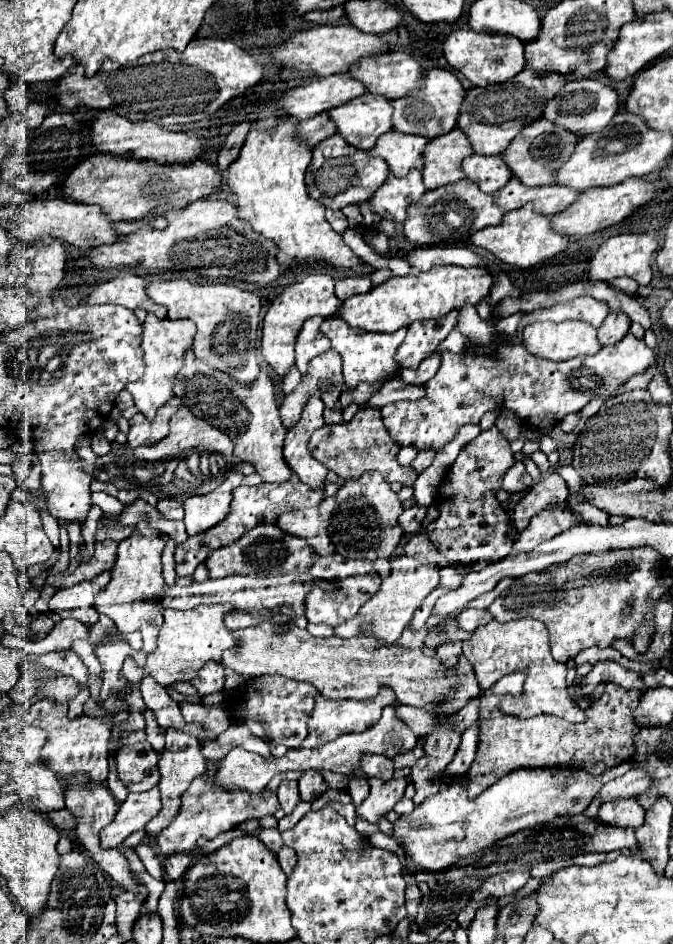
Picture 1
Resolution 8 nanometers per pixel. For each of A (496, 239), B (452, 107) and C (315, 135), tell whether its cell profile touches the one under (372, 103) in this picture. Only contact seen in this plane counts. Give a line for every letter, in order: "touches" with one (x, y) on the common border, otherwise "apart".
A: apart
B: touches (392, 114)
C: touches (333, 122)

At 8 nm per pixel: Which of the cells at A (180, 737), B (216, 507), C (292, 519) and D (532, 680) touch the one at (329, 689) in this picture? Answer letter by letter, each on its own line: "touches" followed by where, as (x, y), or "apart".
A: apart
B: apart
C: apart
D: touches (473, 669)

